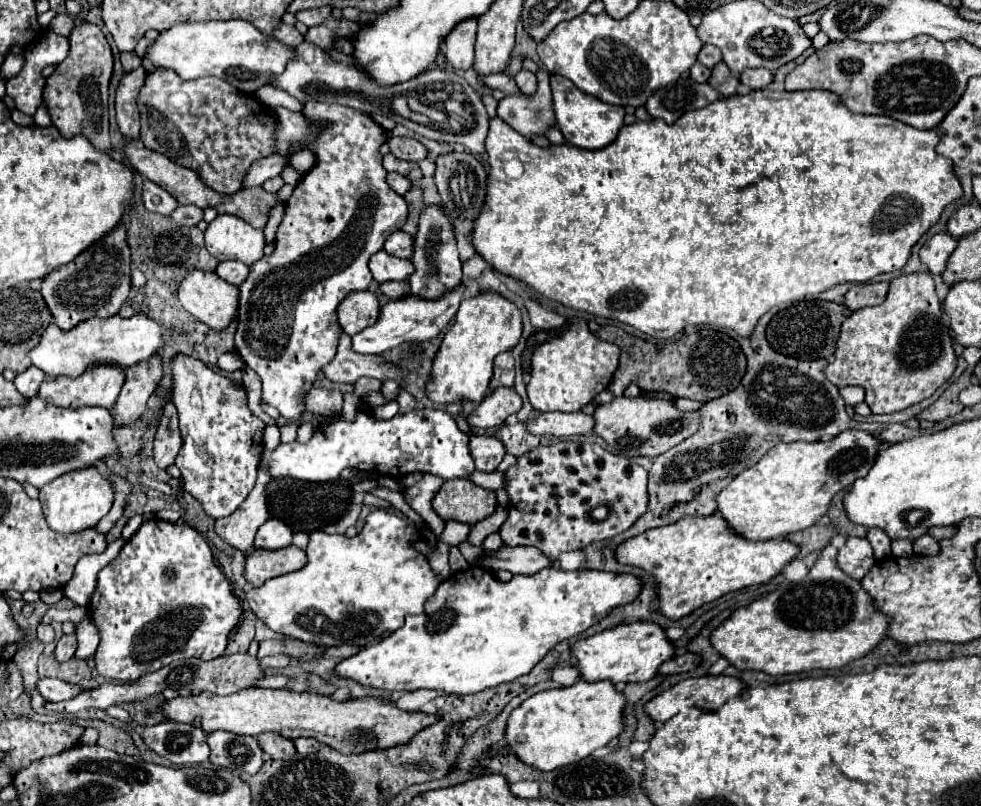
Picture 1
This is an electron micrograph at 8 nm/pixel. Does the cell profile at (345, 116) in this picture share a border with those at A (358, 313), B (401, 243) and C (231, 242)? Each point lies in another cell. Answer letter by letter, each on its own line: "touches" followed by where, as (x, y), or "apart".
A: touches (340, 302)
B: touches (388, 236)
C: touches (256, 260)

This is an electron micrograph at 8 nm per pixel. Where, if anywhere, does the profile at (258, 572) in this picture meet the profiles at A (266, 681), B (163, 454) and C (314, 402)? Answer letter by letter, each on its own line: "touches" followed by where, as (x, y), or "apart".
A: apart
B: apart
C: apart

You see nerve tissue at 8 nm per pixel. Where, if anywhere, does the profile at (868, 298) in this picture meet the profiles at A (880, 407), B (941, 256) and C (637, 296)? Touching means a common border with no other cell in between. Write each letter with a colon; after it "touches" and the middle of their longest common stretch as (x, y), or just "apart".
A: touches (873, 305)
B: apart
C: touches (861, 282)

